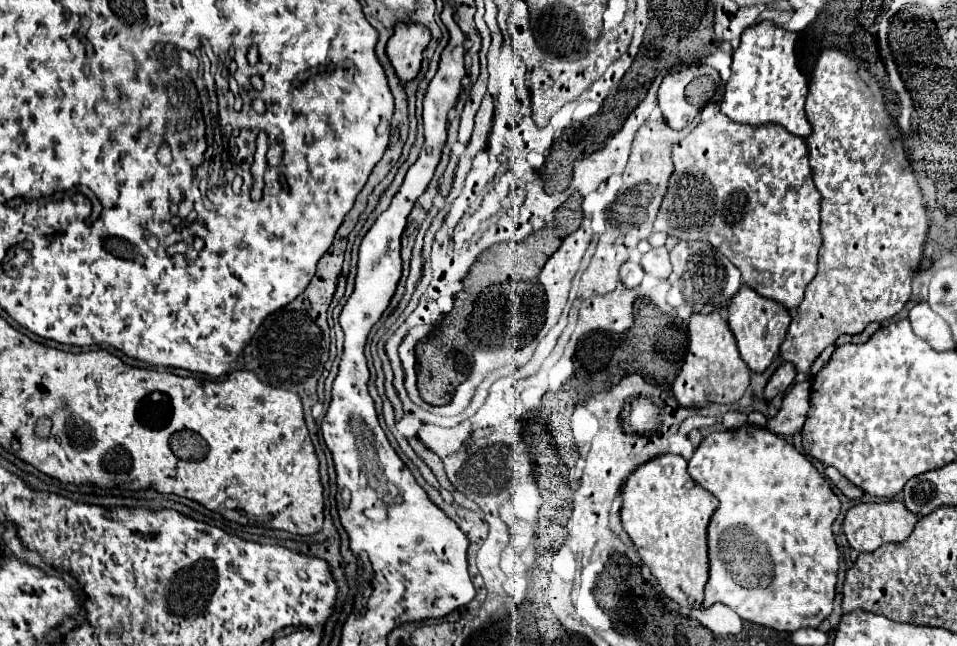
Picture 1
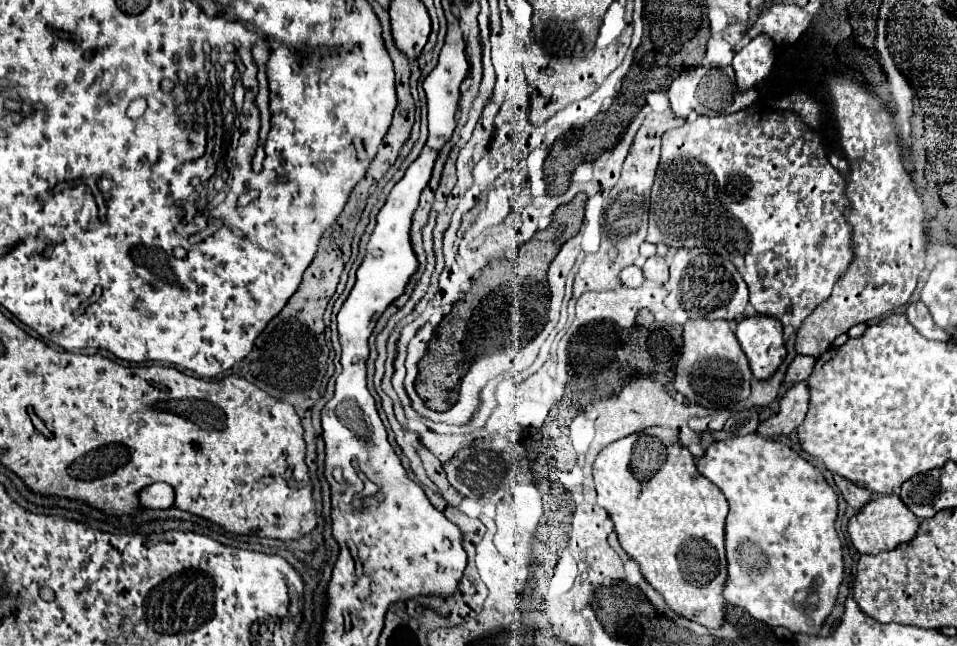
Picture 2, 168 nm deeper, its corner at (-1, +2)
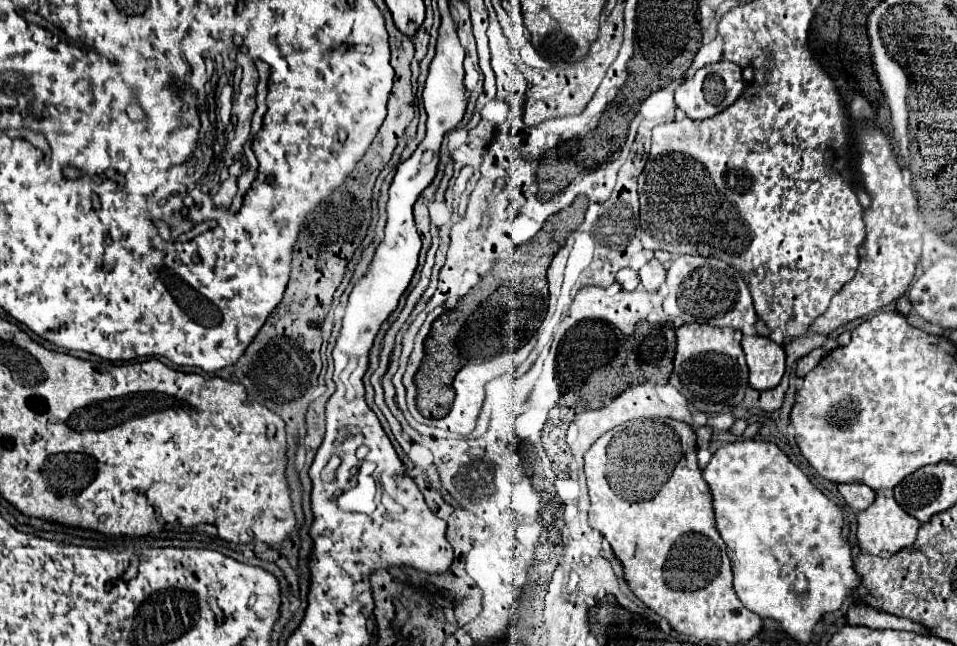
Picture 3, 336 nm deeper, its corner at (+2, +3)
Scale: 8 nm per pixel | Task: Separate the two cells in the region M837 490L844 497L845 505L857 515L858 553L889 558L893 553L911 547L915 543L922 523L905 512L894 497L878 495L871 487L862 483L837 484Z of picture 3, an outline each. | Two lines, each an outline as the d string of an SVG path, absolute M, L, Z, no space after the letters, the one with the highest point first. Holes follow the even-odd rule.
M862 483L837 484L837 490L844 497L845 505L855 513L865 511L873 504L878 494L871 487Z
M876 495L875 501L865 511L856 512L857 519L857 551L883 558L889 558L899 550L911 547L917 538L919 526L922 524L914 519L898 505L894 497Z

